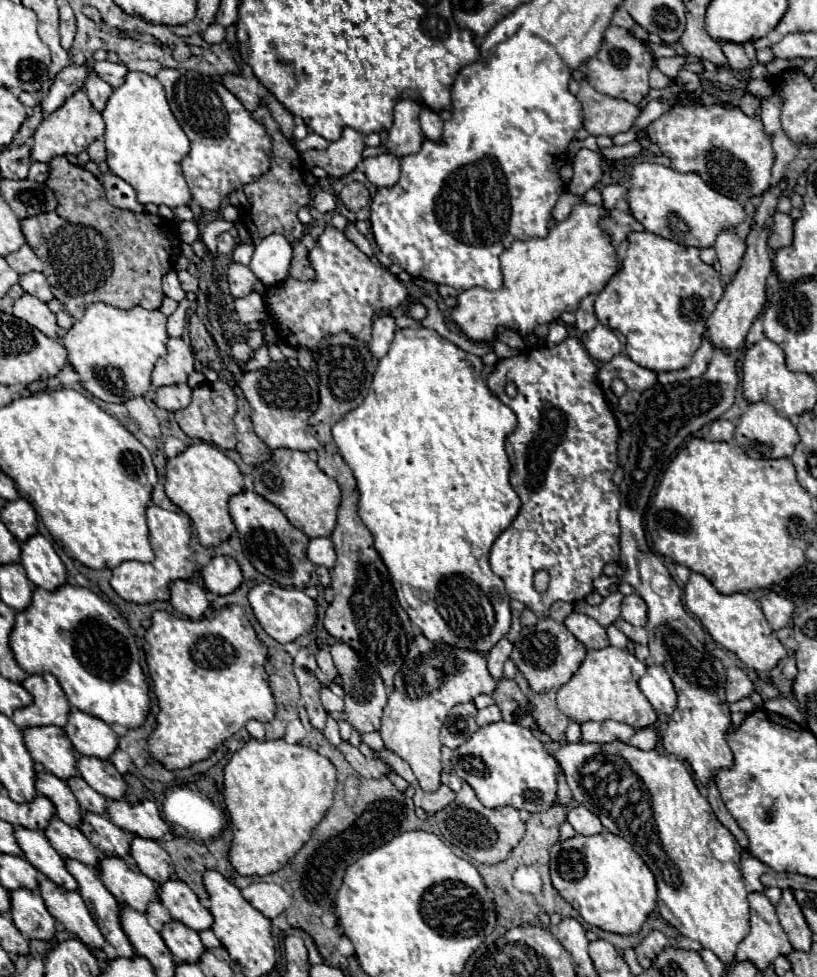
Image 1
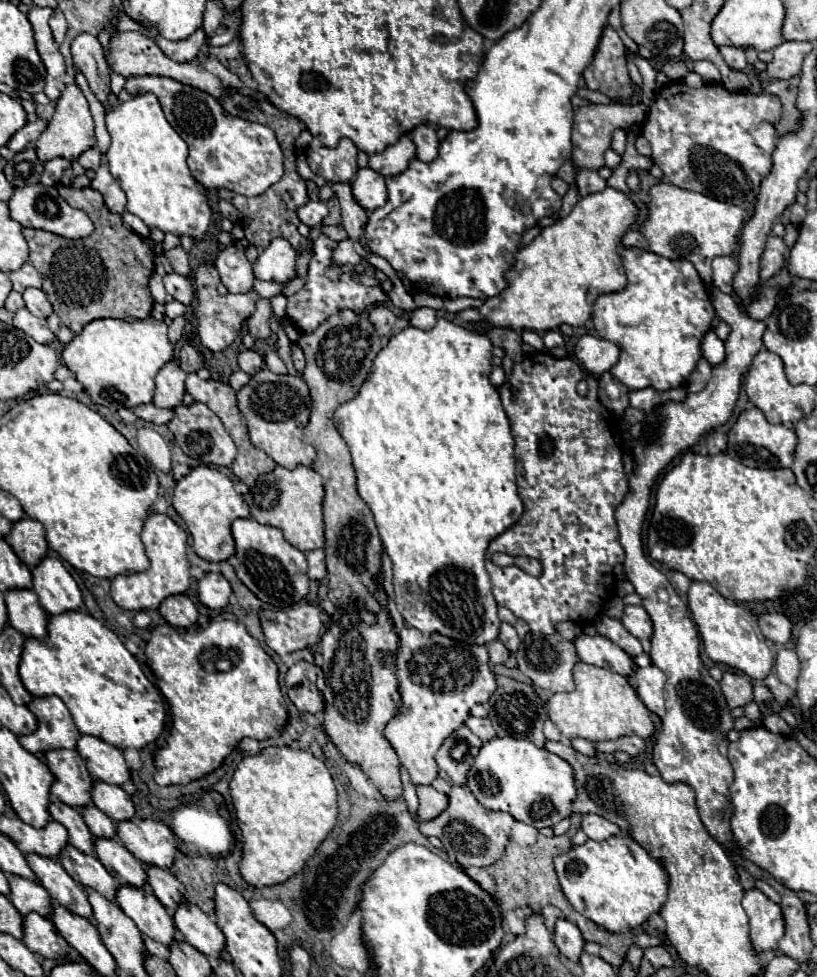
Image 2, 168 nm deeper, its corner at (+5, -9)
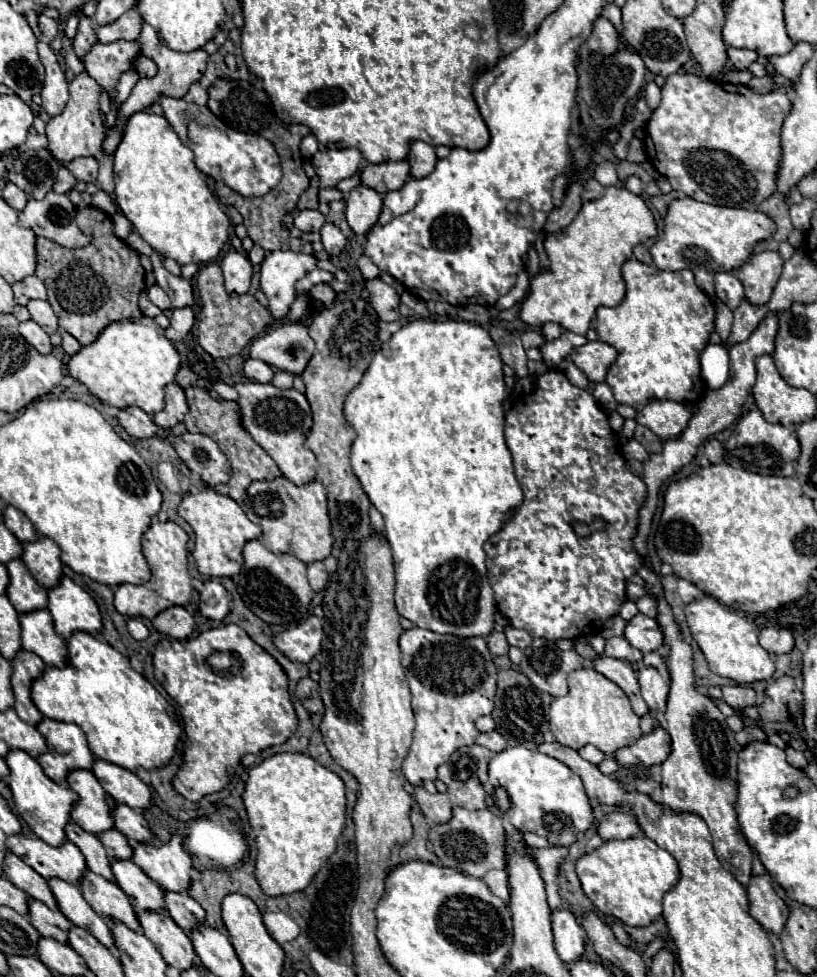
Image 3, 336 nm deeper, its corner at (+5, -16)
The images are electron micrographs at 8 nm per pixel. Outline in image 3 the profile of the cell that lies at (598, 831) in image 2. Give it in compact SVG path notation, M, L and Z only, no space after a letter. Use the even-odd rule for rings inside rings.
M612 812L608 816L604 816L598 822L598 836L608 842L608 840L626 840L632 838L636 834L640 834L640 826L636 822L636 818L630 812Z

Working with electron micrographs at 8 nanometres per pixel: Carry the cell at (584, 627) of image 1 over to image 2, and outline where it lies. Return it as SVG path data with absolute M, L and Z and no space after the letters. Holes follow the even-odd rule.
M582 633L582 635L578 635L578 639L574 643L576 643L578 657L584 663L610 669L624 677L630 677L634 673L632 657L628 653L624 653L618 645L608 641L606 637L600 637L600 635L592 637L592 635Z

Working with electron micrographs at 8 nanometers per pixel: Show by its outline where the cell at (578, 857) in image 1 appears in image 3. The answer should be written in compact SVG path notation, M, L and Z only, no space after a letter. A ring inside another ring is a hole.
M646 836L604 842L576 862L576 874L584 894L598 912L612 916L626 926L648 926L662 914L662 896L678 882L676 860Z

